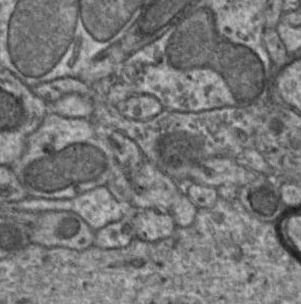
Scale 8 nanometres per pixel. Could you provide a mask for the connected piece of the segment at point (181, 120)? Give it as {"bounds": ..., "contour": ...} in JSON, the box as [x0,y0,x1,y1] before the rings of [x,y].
{"bounds":[31,77,274,187],"contour":[[[64,77],[40,83],[31,89],[47,103],[54,102],[68,93],[90,97],[94,102],[92,121],[123,132],[136,142],[145,160],[154,164],[183,187],[187,186],[189,170],[193,164],[208,158],[228,156],[228,154],[238,153],[243,149],[255,148],[258,131],[271,109],[274,108],[271,103],[267,102],[247,107],[228,106],[201,112],[179,112],[164,109],[149,120],[139,121],[124,117],[95,86],[78,78]]]}

